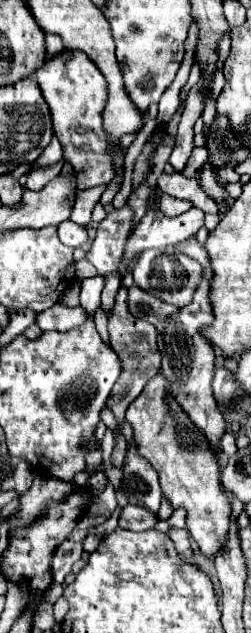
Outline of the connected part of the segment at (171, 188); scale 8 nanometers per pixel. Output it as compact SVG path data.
M176 171L174 173L160 173L158 189L172 195L172 197L192 201L204 213L218 213L218 205L214 203L214 199L210 199L202 191L196 177L186 177L184 173L176 173Z

